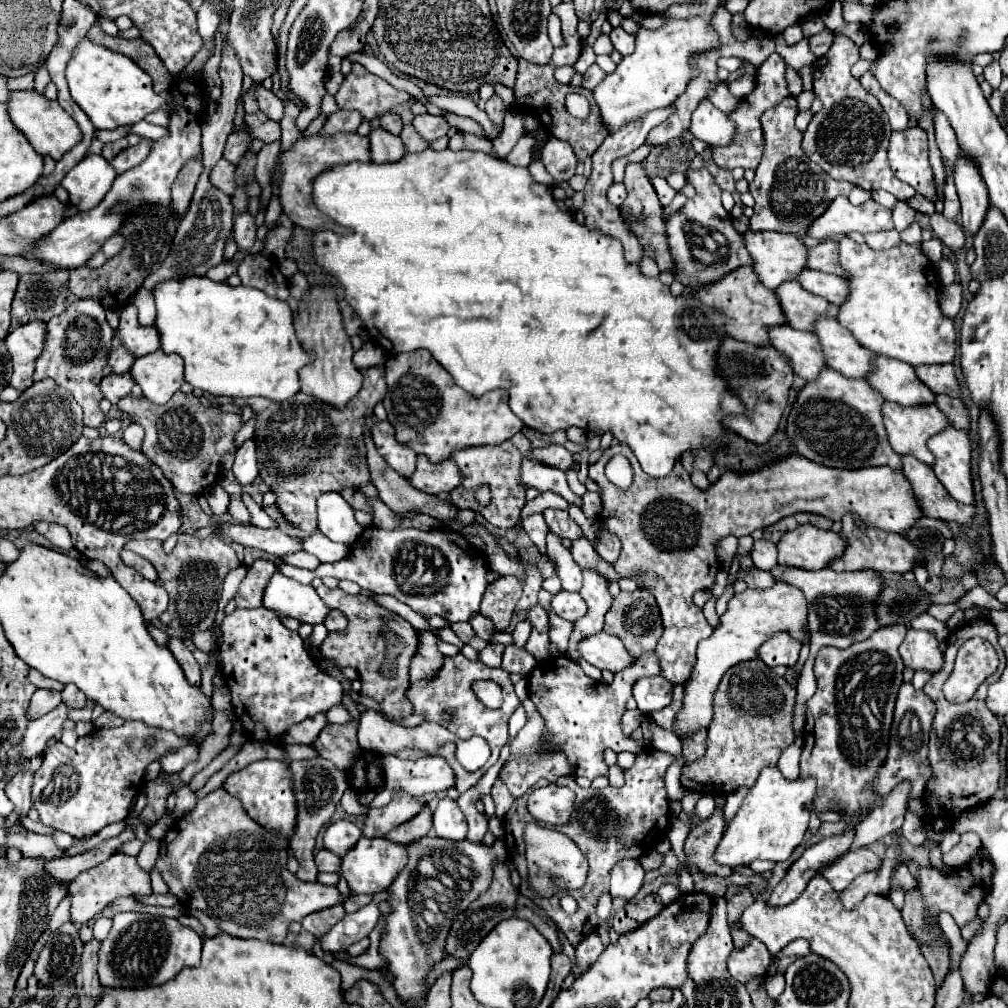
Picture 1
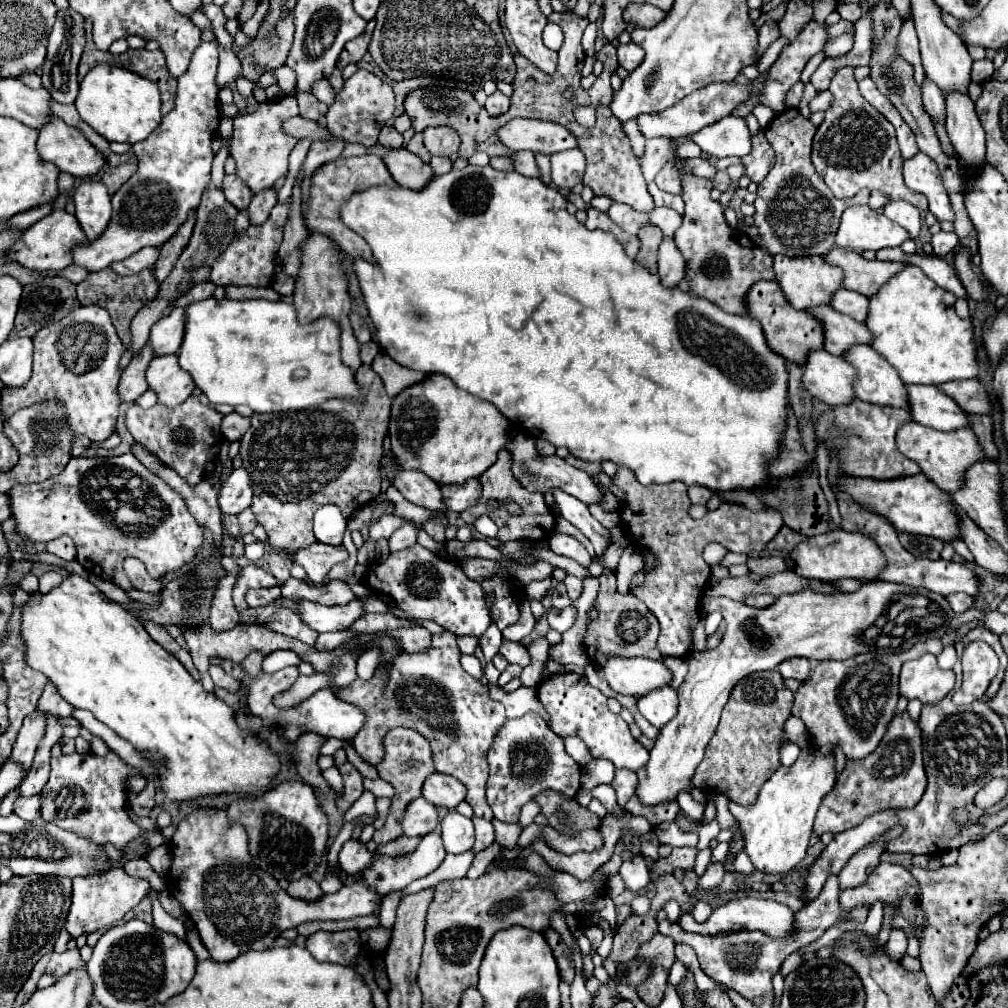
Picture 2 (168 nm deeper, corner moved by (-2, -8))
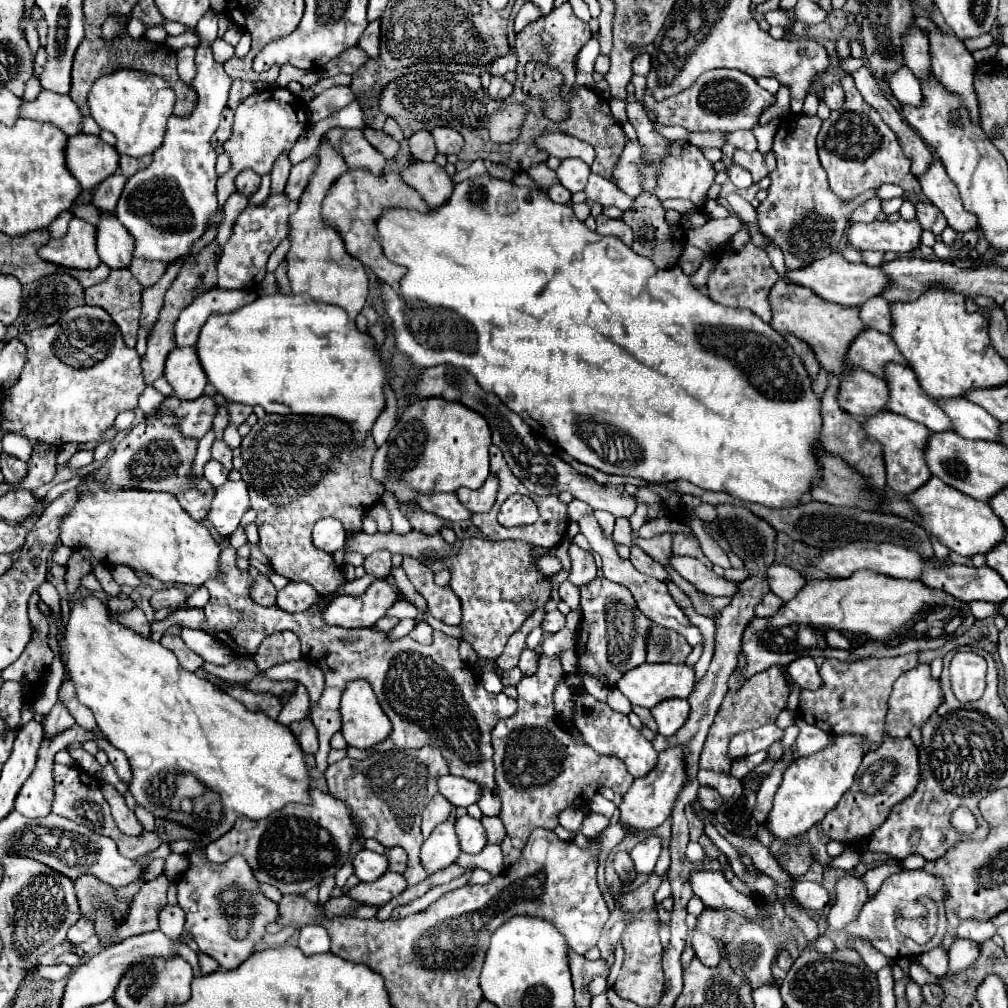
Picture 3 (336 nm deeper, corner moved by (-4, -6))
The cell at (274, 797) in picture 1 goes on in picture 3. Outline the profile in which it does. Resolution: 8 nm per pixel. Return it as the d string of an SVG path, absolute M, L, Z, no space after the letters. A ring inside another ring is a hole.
M317 789L311 791L311 799L311 805L291 803L263 821L241 817L227 835L205 847L207 859L225 863L233 855L243 855L257 881L277 887L283 895L303 895L325 877L335 875L347 863L351 843L361 839L351 809L343 801Z

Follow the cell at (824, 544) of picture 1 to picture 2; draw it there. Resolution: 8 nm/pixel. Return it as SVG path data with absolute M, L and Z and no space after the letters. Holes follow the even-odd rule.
M831 529L823 535L805 539L791 551L791 559L795 563L793 569L795 573L799 573L801 577L813 577L823 581L837 581L845 577L871 581L885 565L885 557L881 549L869 537L865 537L863 533L849 533L843 529Z

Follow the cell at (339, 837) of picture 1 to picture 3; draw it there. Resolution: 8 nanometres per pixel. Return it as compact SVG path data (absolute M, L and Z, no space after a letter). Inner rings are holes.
M361 849L355 857L353 857L353 867L355 867L355 875L359 877L359 881L377 881L377 877L381 877L383 873L387 873L389 869L389 861L385 855Z

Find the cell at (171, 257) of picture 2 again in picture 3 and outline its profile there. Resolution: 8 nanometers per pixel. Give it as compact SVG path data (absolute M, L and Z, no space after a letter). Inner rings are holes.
M175 261L167 267L167 273L161 277L161 281L153 287L147 287L143 289L143 313L141 313L141 325L147 327L147 331L153 329L153 325L157 323L157 317L159 317L159 311L161 311L161 305L163 305L163 297L165 297L165 291L169 289L169 285L173 283L173 279L177 277L179 269L181 269L181 263L183 261Z

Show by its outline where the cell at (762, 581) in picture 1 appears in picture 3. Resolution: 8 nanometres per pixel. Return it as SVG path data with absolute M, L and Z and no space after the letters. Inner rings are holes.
M767 593L763 597L763 601L755 607L755 615L757 617L771 617L773 613L777 613L781 609L781 605L783 605L783 601L775 593Z

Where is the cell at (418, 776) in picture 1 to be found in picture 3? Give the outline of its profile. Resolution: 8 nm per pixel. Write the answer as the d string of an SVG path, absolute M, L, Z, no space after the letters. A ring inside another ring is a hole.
M445 775L441 781L437 781L439 793L449 799L455 807L469 807L481 799L481 787L475 781L455 777L455 775Z

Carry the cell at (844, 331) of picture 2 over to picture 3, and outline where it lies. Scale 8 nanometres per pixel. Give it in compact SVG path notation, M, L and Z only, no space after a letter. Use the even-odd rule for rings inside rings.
M865 329L853 341L853 345L849 349L849 361L879 377L885 377L887 361L909 365L905 361L905 357L899 353L897 345L891 341L891 337L877 333L875 329Z

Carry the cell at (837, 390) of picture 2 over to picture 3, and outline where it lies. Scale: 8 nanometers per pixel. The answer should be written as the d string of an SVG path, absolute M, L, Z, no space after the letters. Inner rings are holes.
M855 367L855 371L845 373L841 379L841 387L839 387L839 405L857 417L873 417L877 415L877 411L887 411L887 399L889 399L889 389L885 385L885 381L881 377L875 377L869 371L863 371L859 367Z

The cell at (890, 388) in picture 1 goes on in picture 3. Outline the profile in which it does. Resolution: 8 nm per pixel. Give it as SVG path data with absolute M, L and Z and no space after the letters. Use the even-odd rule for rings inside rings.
M941 399L939 407L951 417L955 431L965 439L995 441L999 437L999 421L993 419L983 407L967 399Z

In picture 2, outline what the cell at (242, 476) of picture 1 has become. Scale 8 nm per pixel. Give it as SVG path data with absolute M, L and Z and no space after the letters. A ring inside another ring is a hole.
M243 467L235 469L229 479L221 485L219 507L223 513L241 513L251 505L251 481Z

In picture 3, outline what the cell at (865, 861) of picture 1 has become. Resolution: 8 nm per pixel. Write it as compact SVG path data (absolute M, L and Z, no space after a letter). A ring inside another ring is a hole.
M923 869L899 871L899 873L891 875L891 877L883 883L883 887L879 889L877 897L869 899L869 901L863 905L861 915L859 915L853 923L849 923L849 925L845 927L845 931L847 931L849 935L855 935L855 937L859 937L859 939L869 941L877 951L881 951L881 953L887 955L887 957L899 959L899 957L909 957L909 955L927 953L927 951L935 949L937 945L941 945L941 941L943 941L943 937L945 937L945 933L947 933L947 921L945 921L945 917L943 917L943 915L945 915L943 905L945 905L945 897L947 897L947 895L949 895L949 893L947 893L945 883L941 881L941 877L931 875L931 873L923 871ZM921 897L931 897L931 899L935 899L935 901L937 901L937 907L939 907L939 927L937 927L937 935L935 935L929 943L925 943L925 945L917 945L913 939L909 939L909 937L905 937L903 933L899 933L897 927L895 927L895 917L897 917L897 915L909 919L909 917L913 917L913 915L927 913L927 909L919 903Z

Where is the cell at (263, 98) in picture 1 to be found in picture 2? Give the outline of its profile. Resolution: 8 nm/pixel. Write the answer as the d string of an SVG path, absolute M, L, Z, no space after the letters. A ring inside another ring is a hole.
M299 115L295 117L289 117L283 121L283 131L295 139L303 139L303 137L309 137L311 141L317 141L317 139L327 139L329 131L327 129L321 129L315 121L307 121Z

